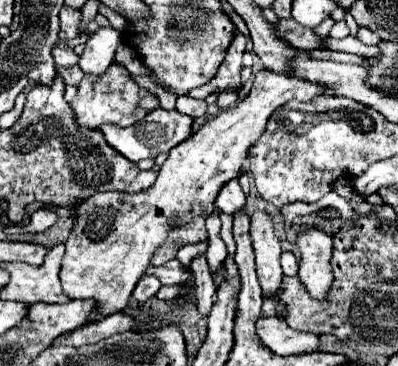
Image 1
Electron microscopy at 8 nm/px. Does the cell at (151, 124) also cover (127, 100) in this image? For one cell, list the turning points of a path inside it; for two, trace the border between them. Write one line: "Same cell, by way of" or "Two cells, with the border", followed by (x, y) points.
Two cells, with the border (99, 128), (99, 126), (105, 124), (119, 125), (123, 128), (129, 127), (141, 121), (150, 111), (160, 108)

